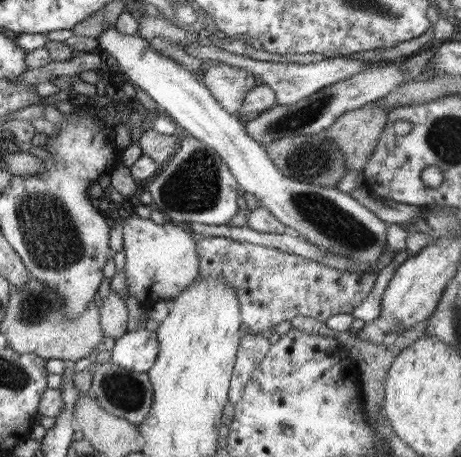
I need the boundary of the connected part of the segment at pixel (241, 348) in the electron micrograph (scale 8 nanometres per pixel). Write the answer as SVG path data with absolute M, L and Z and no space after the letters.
M247 334L242 336L236 353L236 362L230 381L228 401L237 404L243 398L243 391L247 386L253 371L271 349L268 334Z

